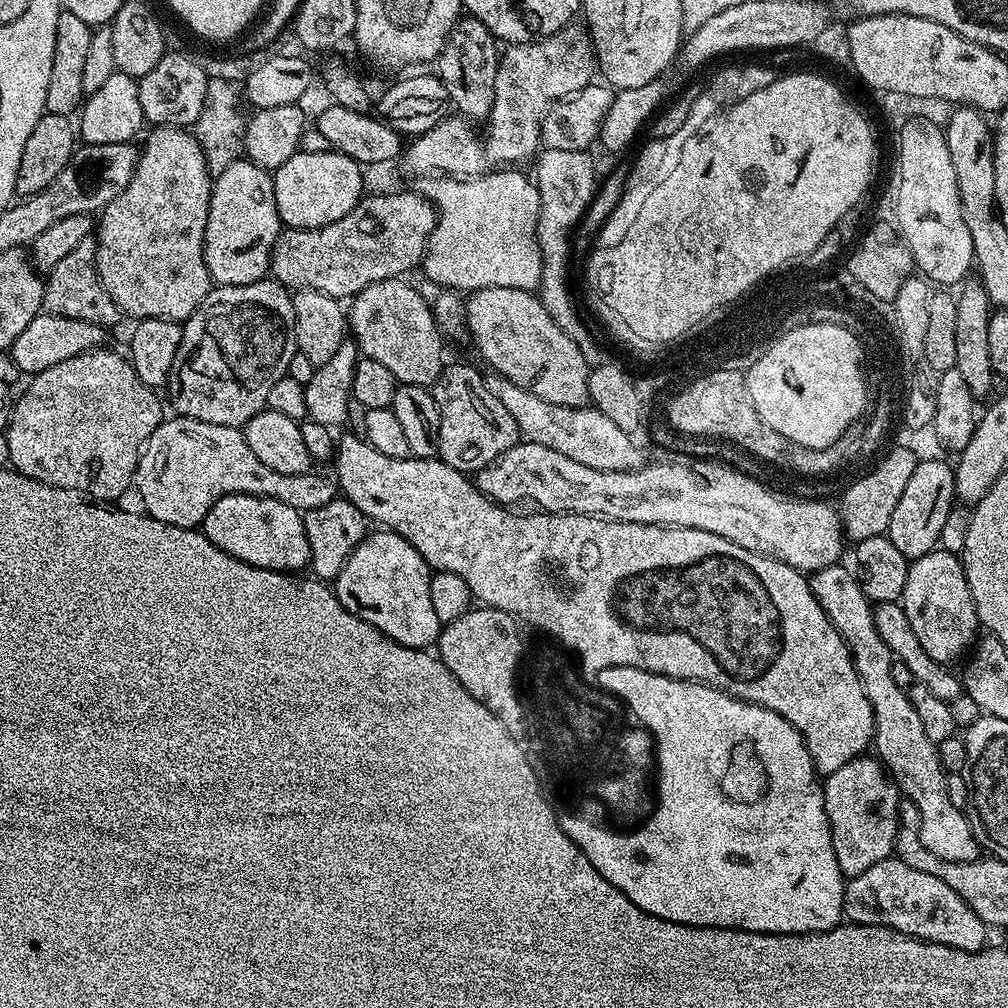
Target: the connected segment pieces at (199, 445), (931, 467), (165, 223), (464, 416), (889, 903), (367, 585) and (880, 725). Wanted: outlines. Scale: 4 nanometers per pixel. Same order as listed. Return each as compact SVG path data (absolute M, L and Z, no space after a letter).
M177 415L176 420L165 419L154 430L154 434L144 445L140 461L136 467L134 492L140 495L143 511L158 522L166 522L183 528L196 528L203 525L208 511L224 496L265 496L278 502L286 502L301 514L310 510L318 510L318 506L326 506L326 502L337 499L338 485L331 475L323 476L317 470L309 470L302 474L278 474L278 470L270 470L263 462L258 462L254 450L246 446L246 438L239 428L218 426L210 422L198 422L189 416Z
M921 459L902 498L898 498L898 506L894 506L894 514L890 514L890 526L886 533L888 540L894 542L894 546L898 546L910 562L925 555L940 544L947 518L953 515L955 500L956 474L953 465L944 460Z
M159 126L151 129L152 133L148 136L144 148L139 149L136 157L136 169L122 194L114 198L99 213L98 223L94 228L94 239L96 241L96 273L110 298L120 307L121 313L125 317L136 316L137 321L149 320L150 318L162 318L163 320L175 320L183 322L190 319L194 310L207 298L214 285L212 278L208 274L208 267L204 261L204 235L206 234L206 218L210 210L210 198L212 197L212 185L214 177L208 172L207 158L204 157L204 151L200 148L199 142L191 131L183 128L162 128Z
M445 363L430 391L440 419L438 456L454 470L475 474L493 464L521 439L514 418L510 418L510 410L506 410L490 390L486 390L481 369L471 368L468 364Z
M899 858L874 862L870 870L851 877L844 886L844 914L853 924L886 926L915 940L929 940L931 944L950 946L958 950L976 952L989 943L987 924L934 874L914 870Z
M387 530L376 531L380 532L369 531L365 535L336 575L334 591L338 602L394 642L407 648L431 649L439 640L442 627L430 602L433 569L405 536Z
M837 562L811 573L810 583L822 610L852 651L852 661L860 676L860 685L864 687L876 719L875 755L899 788L901 797L910 801L918 810L922 846L926 846L930 854L938 854L938 858L948 862L977 859L981 855L980 844L967 818L963 816L965 813L954 806L954 802L950 802L946 790L948 777L940 764L937 745L926 738L926 730L922 730L922 722L918 719L918 710L914 710L906 694L894 682L894 655L875 628L873 605L868 595L861 590L859 579L851 571L848 573L842 565Z

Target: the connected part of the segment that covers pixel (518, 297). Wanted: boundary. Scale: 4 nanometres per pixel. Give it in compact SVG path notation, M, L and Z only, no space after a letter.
M479 288L463 301L466 332L472 335L476 352L488 363L487 367L518 386L534 391L538 398L554 402L558 406L583 408L589 403L588 374L590 366L578 350L578 346L550 318L546 306L535 291L527 292L521 288Z

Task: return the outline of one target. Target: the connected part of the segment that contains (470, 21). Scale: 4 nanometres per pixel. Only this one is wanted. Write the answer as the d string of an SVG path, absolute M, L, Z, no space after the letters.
M465 15L457 20L456 27L434 61L435 75L439 76L442 86L446 86L451 107L469 121L487 121L494 106L496 75L500 65L496 47L498 41L492 32L486 30L486 26L482 26L482 22L478 22L473 16Z

